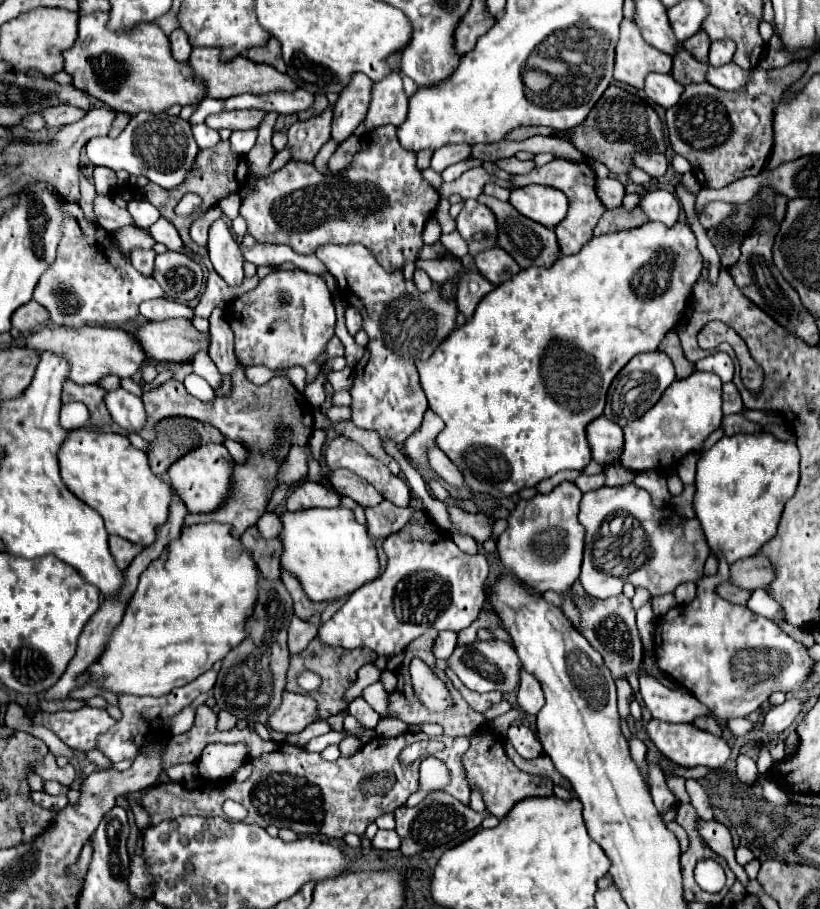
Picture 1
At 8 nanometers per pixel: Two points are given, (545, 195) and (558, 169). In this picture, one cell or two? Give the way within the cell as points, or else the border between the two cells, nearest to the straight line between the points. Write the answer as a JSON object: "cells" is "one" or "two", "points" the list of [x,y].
{"cells":"two","points":[[511,189],[530,185],[547,185],[561,190],[569,199],[569,207],[565,218],[554,229]]}

